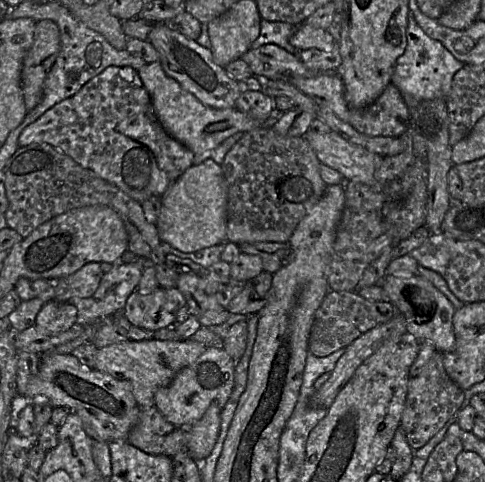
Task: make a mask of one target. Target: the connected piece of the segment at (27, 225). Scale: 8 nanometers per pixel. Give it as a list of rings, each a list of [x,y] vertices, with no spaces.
[[[33,143],[19,147],[7,161],[4,174],[3,184],[9,202],[5,214],[7,226],[23,238],[43,223],[71,209],[102,205],[114,209],[121,217],[128,235],[128,251],[154,264],[165,263],[166,254],[162,250],[156,224],[146,220],[141,204],[53,146]]]

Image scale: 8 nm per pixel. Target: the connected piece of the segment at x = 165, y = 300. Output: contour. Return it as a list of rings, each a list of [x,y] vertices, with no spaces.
[[[157,287],[147,295],[134,291],[127,299],[122,315],[128,324],[156,331],[174,327],[176,315],[187,306],[177,288]]]

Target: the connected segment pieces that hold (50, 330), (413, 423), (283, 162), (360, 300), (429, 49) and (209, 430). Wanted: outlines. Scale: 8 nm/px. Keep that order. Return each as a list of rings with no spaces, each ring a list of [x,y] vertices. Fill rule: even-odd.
[[[46,302],[37,314],[35,327],[43,334],[58,335],[76,324],[77,309],[66,302]]]
[[[436,351],[419,375],[410,377],[402,412],[400,427],[413,451],[424,446],[459,410],[464,400],[464,390],[447,375],[443,354]]]
[[[271,126],[245,132],[221,164],[228,188],[227,242],[288,243],[299,222],[327,187],[319,173],[320,163],[302,136],[281,136]]]
[[[329,290],[316,311],[309,336],[308,350],[316,357],[324,357],[346,348],[355,339],[372,328],[388,322],[396,310],[388,301],[370,301],[356,291]]]
[[[412,12],[408,14],[406,37],[407,45],[403,54],[396,60],[391,84],[401,92],[409,109],[425,100],[446,98],[454,75],[465,64],[458,61],[441,42],[430,38],[418,25]]]
[[[212,403],[197,422],[187,427],[187,452],[195,461],[204,461],[212,452],[219,435],[221,412],[222,408]]]

